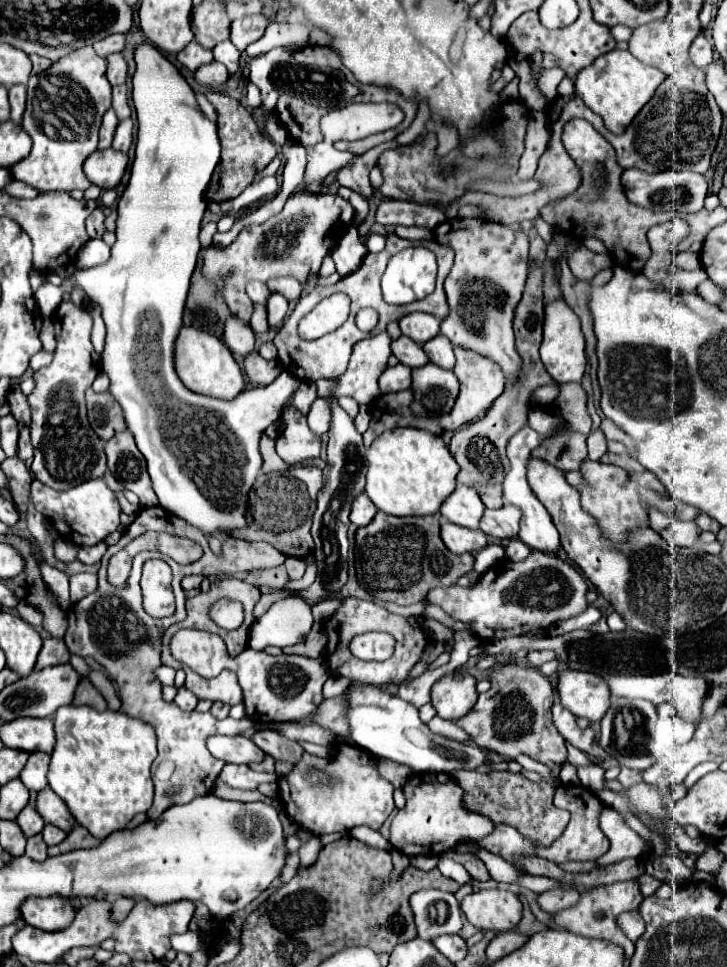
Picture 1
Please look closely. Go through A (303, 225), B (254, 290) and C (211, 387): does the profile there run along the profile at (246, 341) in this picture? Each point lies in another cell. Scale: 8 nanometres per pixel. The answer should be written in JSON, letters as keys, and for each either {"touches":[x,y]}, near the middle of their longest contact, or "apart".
{"A":{"touches":[236,314]},"B":"apart","C":{"touches":[229,348]}}

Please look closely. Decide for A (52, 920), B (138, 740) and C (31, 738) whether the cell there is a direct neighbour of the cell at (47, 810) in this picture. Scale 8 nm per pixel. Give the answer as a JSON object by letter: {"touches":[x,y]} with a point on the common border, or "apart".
{"A":"apart","B":{"touches":[64,802]},"C":"apart"}

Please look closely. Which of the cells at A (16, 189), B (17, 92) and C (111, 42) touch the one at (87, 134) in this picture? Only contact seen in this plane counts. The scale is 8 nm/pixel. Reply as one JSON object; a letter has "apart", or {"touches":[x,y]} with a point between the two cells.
{"A":{"touches":[27,184]},"B":{"touches":[25,103]},"C":{"touches":[96,53]}}

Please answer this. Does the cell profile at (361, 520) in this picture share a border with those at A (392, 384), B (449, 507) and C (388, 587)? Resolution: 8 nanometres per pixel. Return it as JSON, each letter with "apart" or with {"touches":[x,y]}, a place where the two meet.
{"A":"apart","B":"apart","C":{"touches":[370,521]}}

